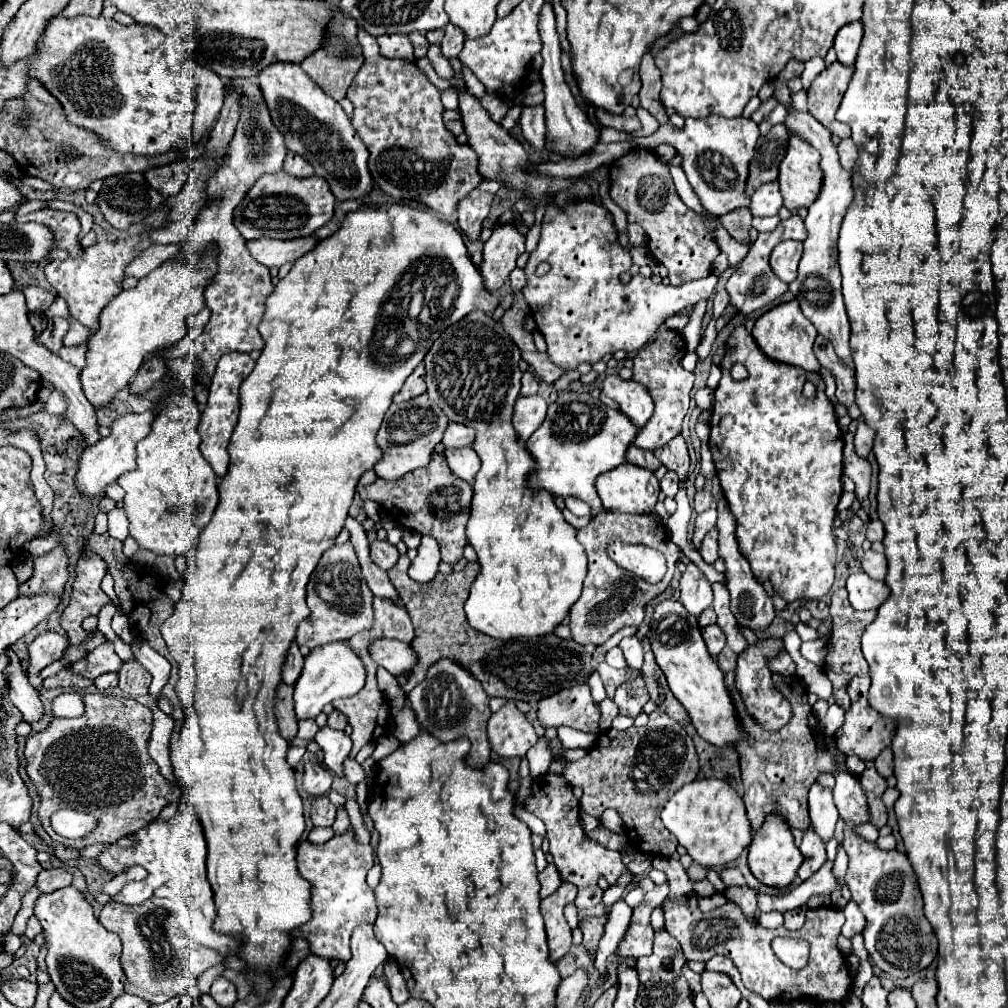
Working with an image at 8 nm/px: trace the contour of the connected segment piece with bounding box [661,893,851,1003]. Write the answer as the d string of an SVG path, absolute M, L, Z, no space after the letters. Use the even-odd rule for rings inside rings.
M695 893L679 895L679 897L669 895L661 907L665 915L665 931L679 941L687 961L709 961L713 955L729 957L739 969L743 985L749 991L761 995L765 1001L789 1003L797 999L811 999L819 1003L841 1003L851 989L851 975L845 965L845 957L837 949L837 937L841 933L845 917L835 907L817 907L815 913L809 915L811 921L803 925L799 931L787 931L785 927L771 931L761 925L747 923L747 919L733 905L733 901L725 903L719 909L703 913L697 907ZM775 937L807 939L811 945L809 965L801 971L783 965L771 949L771 941Z

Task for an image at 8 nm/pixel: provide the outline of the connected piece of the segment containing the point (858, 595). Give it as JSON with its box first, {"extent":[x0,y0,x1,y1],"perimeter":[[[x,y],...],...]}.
{"extent":[845,573,889,611],"perimeter":[[[865,573],[849,575],[845,587],[849,591],[851,607],[857,609],[857,611],[877,609],[889,597],[889,587],[883,581],[871,579]]]}

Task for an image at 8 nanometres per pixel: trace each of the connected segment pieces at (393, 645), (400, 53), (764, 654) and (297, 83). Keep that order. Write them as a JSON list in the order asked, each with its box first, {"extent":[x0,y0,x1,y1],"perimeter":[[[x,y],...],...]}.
[{"extent":[369,639,417,677],"perimeter":[[[379,639],[371,645],[369,651],[373,661],[385,667],[395,677],[401,677],[403,673],[411,671],[417,665],[417,653],[411,649],[409,643],[403,643],[403,641]]]},{"extent":[377,35,413,59],"perimeter":[[[381,35],[377,37],[381,55],[389,59],[413,59],[413,45],[409,35]]]},{"extent":[737,639,791,731],"perimeter":[[[765,639],[759,645],[751,645],[743,655],[739,655],[739,661],[737,661],[737,689],[741,691],[741,697],[743,697],[749,713],[767,731],[779,731],[791,719],[791,705],[775,689],[775,685],[771,681],[771,671],[767,667],[767,661],[771,657],[775,657],[781,649],[783,649],[781,639]]]},{"extent":[257,63,373,201],"perimeter":[[[273,63],[271,67],[265,67],[257,83],[261,85],[275,127],[285,137],[287,149],[313,165],[315,173],[329,183],[337,201],[367,197],[373,189],[367,147],[357,137],[357,131],[353,131],[351,119],[339,103],[325,95],[295,63]]]}]

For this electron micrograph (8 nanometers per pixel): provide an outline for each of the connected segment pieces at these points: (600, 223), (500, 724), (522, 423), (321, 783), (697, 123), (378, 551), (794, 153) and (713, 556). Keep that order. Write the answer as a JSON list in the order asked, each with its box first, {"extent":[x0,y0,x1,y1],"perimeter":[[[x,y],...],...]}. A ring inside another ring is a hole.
[{"extent":[523,201,717,371],"perimeter":[[[583,201],[569,203],[565,211],[555,203],[547,207],[539,245],[525,267],[529,283],[523,295],[531,307],[537,329],[547,341],[547,355],[557,367],[571,371],[577,369],[579,363],[597,363],[603,355],[619,349],[627,353],[639,351],[655,337],[665,317],[691,309],[701,299],[709,299],[717,285],[715,275],[679,287],[655,285],[641,275],[623,283],[631,265],[629,251],[617,241],[613,217],[601,205]],[[543,261],[551,265],[551,271],[537,277],[535,269]]]},{"extent":[487,701,537,759],"perimeter":[[[507,701],[505,707],[491,715],[487,723],[487,739],[499,757],[509,759],[523,757],[529,747],[537,743],[537,733],[515,703]]]},{"extent":[513,395,547,443],"perimeter":[[[539,395],[517,399],[513,411],[513,429],[521,443],[525,443],[531,437],[531,433],[543,423],[545,413],[547,413],[547,403]]]},{"extent":[303,763,333,797],"perimeter":[[[305,763],[305,771],[303,771],[303,789],[311,795],[311,797],[321,797],[329,791],[333,781],[333,775],[321,767],[319,763]]]},{"extent":[601,115,759,217],"perimeter":[[[709,115],[705,119],[685,119],[683,129],[665,123],[661,125],[653,135],[633,139],[629,133],[615,131],[603,127],[601,143],[615,143],[615,141],[629,141],[633,147],[651,147],[655,149],[661,143],[673,145],[679,155],[683,157],[683,171],[697,193],[701,205],[715,217],[721,217],[725,213],[731,213],[739,207],[747,207],[751,199],[745,195],[745,183],[749,177],[749,163],[753,159],[755,143],[759,139],[759,127],[755,121],[745,117],[727,119],[723,115]]]},{"extent":[371,541,399,571],"perimeter":[[[373,541],[371,543],[371,561],[383,569],[383,571],[391,571],[397,565],[399,559],[399,551],[395,545],[391,545],[389,541]]]},{"extent":[779,135,823,211],"perimeter":[[[791,135],[787,155],[779,167],[781,195],[789,211],[797,211],[801,207],[807,209],[817,199],[823,179],[819,161],[821,157],[815,147],[797,139],[797,135]]]},{"extent":[697,529,717,565],"perimeter":[[[711,529],[707,535],[705,535],[705,539],[701,541],[701,547],[697,549],[699,551],[699,555],[703,557],[703,561],[707,563],[707,565],[713,565],[715,561],[717,561],[717,529]]]}]

